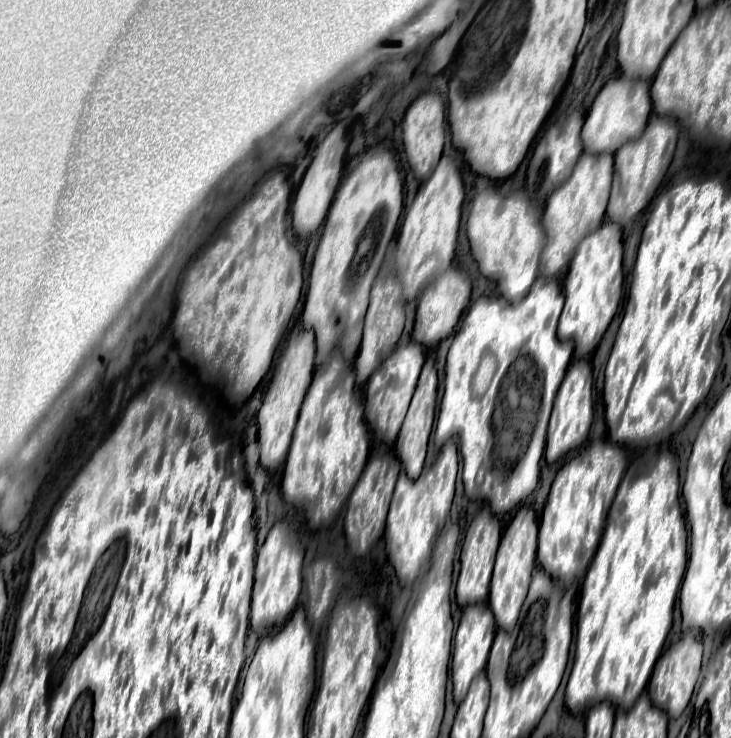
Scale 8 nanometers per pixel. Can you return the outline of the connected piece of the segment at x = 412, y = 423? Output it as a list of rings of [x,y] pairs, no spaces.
[[[430,353],[428,359],[426,359],[426,363],[424,363],[424,367],[422,367],[416,393],[412,397],[408,415],[404,419],[402,431],[400,431],[396,447],[394,447],[394,453],[400,459],[400,465],[408,473],[410,479],[418,479],[420,473],[422,473],[422,467],[424,467],[424,459],[426,459],[426,451],[428,451],[428,437],[430,437],[432,423],[434,423],[434,413],[436,413],[436,389],[438,389],[438,375],[436,375],[434,355]]]

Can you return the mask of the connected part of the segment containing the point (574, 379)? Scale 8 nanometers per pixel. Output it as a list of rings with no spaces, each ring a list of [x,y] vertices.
[[[574,359],[554,401],[550,425],[548,425],[548,441],[546,441],[546,461],[556,463],[566,457],[572,449],[578,449],[586,443],[590,425],[594,419],[594,403],[592,403],[592,367],[588,359]]]

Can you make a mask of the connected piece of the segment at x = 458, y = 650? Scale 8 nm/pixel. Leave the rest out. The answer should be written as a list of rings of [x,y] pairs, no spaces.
[[[470,605],[470,607],[464,609],[464,613],[460,617],[460,625],[458,625],[456,637],[454,637],[454,655],[452,655],[452,683],[454,683],[456,705],[460,705],[462,699],[466,697],[474,677],[482,669],[486,669],[488,653],[490,653],[490,647],[492,647],[494,635],[496,635],[494,625],[496,625],[494,615],[490,613],[490,609],[486,605]]]

